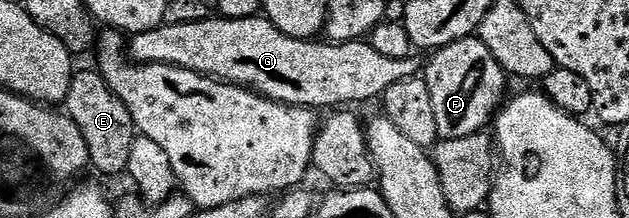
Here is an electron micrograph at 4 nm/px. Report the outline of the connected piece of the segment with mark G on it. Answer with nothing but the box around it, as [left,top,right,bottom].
[129,17,421,109]

